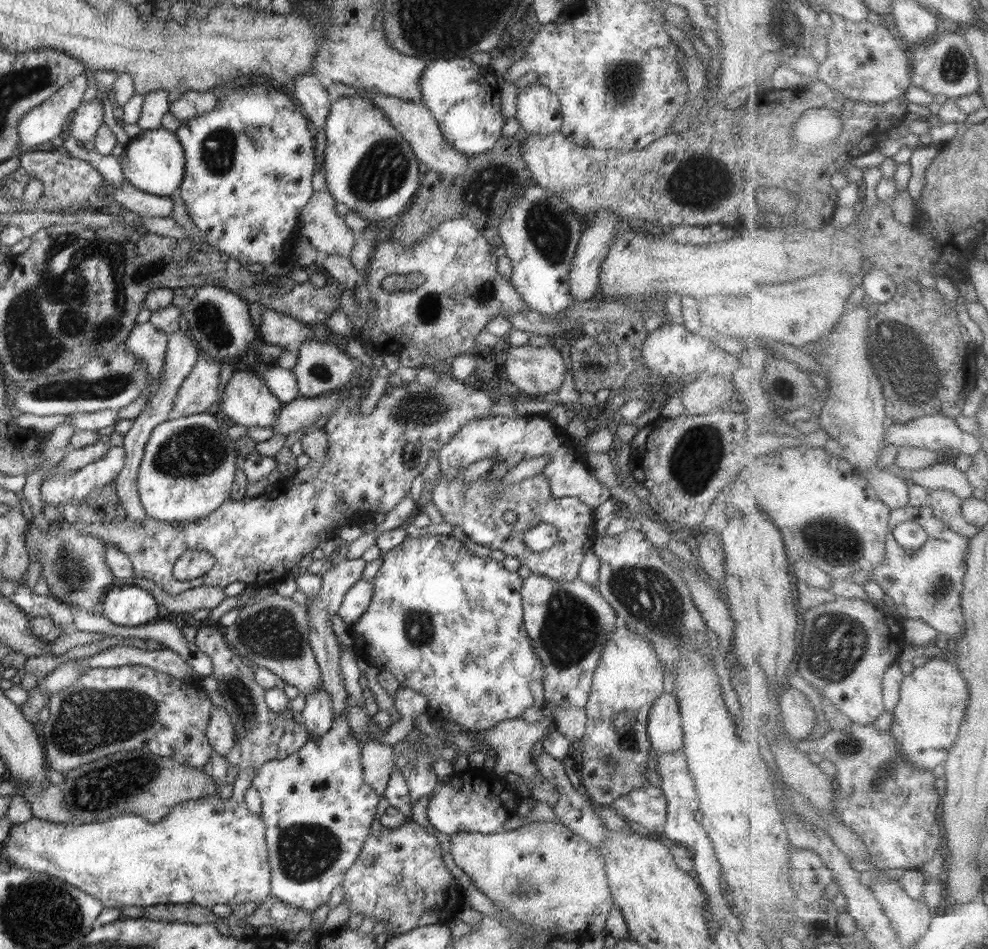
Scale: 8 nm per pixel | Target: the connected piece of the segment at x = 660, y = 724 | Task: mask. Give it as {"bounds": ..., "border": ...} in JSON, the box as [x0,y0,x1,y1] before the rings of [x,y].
{"bounds":[646,689,682,753],"border":[[[670,689],[654,702],[646,727],[653,753],[675,753],[678,749],[682,751],[682,716],[677,699]]]}

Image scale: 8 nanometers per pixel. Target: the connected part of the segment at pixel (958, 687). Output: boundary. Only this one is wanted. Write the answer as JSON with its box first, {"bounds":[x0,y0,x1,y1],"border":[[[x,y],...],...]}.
{"bounds":[891,655,971,770],"border":[[[931,655],[924,666],[915,668],[910,676],[906,676],[902,697],[895,710],[891,730],[900,741],[899,749],[903,756],[920,770],[944,766],[959,741],[970,702],[971,684],[964,678],[960,666],[938,655]]]}

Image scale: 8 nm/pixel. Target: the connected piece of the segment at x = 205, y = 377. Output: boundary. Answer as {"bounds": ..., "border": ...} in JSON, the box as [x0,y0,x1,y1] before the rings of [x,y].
{"bounds":[172,352,221,416],"border":[[[202,352],[198,355],[191,373],[178,389],[172,408],[175,416],[206,413],[215,409],[221,365]]]}

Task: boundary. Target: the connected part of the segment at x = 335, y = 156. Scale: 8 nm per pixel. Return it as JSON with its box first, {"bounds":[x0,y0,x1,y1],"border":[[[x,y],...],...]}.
{"bounds":[323,96,420,222],"border":[[[348,96],[332,103],[324,123],[326,147],[323,170],[326,171],[326,190],[336,203],[346,205],[348,211],[358,214],[368,222],[379,222],[401,214],[410,204],[420,184],[418,159],[407,140],[390,124],[384,113],[367,98]]]}

